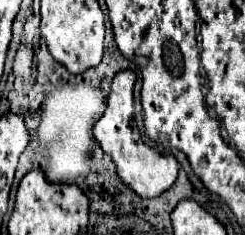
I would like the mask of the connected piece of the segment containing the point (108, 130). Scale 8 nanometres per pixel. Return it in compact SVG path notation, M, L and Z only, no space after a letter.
M121 70L115 74L115 78L111 82L109 98L107 98L107 110L101 116L101 120L95 124L93 134L95 134L95 140L101 144L103 152L107 152L113 158L121 180L133 192L137 192L141 198L155 198L155 196L163 194L167 188L171 188L171 184L177 180L179 164L173 154L161 154L159 150L145 144L141 140L141 136L137 136L129 128L129 118L133 114L135 80L137 80L137 76L133 70Z

